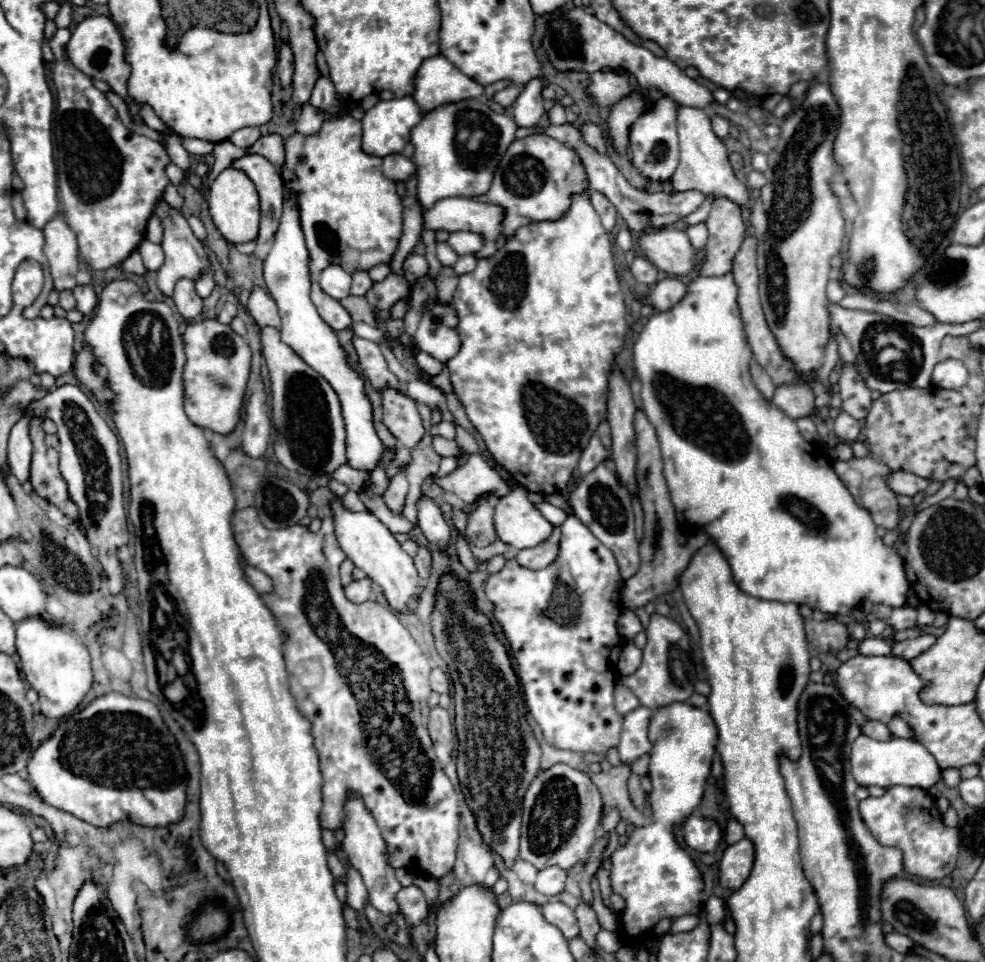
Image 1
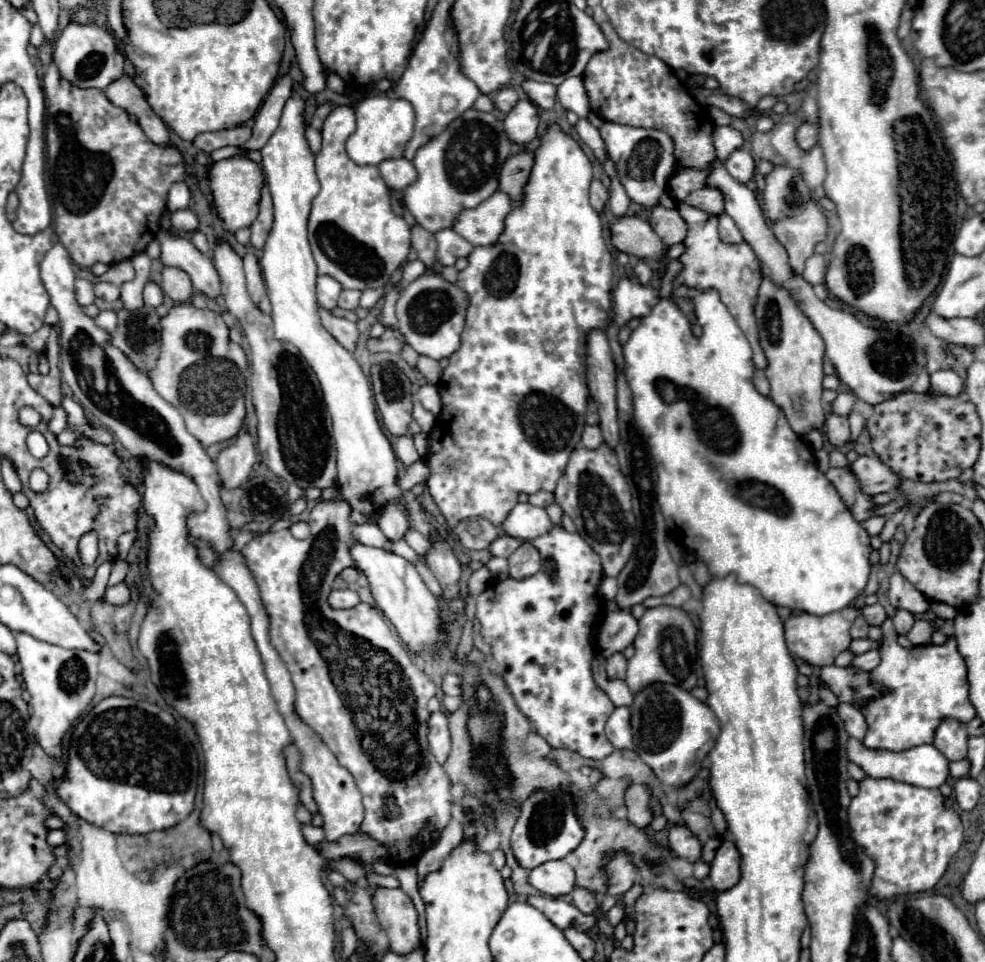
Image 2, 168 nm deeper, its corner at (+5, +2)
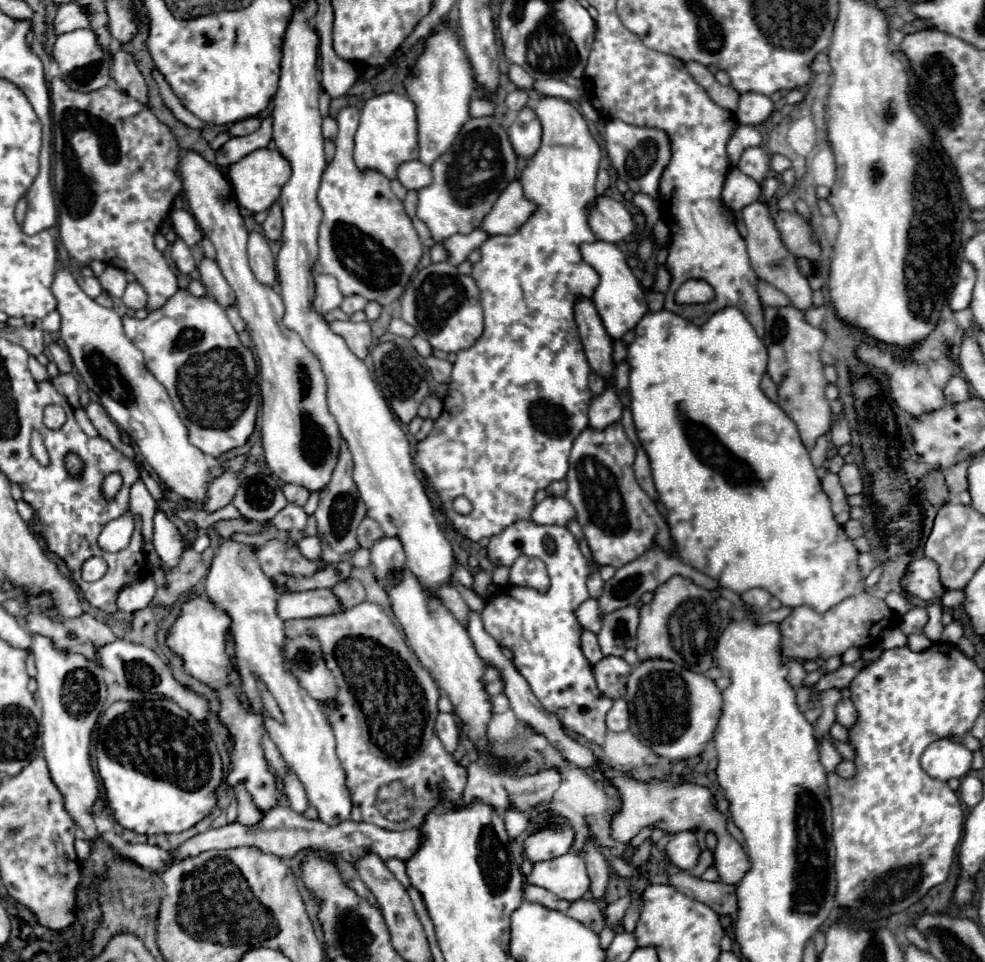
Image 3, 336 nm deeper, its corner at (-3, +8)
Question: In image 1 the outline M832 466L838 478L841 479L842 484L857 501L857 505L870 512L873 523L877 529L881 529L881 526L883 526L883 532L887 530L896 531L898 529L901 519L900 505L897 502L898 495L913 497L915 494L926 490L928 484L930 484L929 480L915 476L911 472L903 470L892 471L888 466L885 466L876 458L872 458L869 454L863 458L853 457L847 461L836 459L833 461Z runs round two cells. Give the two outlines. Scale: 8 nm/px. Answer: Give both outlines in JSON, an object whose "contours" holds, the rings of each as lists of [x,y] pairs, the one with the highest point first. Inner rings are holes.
{"contours":[[[[869,454],[863,458],[853,457],[847,461],[836,459],[833,461],[832,466],[838,478],[841,479],[842,484],[849,490],[850,495],[853,496],[855,501],[857,501],[857,505],[870,512],[877,529],[881,529],[881,526],[883,526],[883,532],[887,530],[896,531],[898,529],[901,519],[899,512],[900,505],[897,502],[898,494],[895,494],[887,486],[886,478],[889,472],[892,471],[888,466],[885,466],[885,464],[876,458],[872,458]]],[[[896,470],[889,472],[886,478],[887,486],[898,495],[913,497],[919,492],[923,492],[930,484],[929,480],[915,476],[911,472]]]]}

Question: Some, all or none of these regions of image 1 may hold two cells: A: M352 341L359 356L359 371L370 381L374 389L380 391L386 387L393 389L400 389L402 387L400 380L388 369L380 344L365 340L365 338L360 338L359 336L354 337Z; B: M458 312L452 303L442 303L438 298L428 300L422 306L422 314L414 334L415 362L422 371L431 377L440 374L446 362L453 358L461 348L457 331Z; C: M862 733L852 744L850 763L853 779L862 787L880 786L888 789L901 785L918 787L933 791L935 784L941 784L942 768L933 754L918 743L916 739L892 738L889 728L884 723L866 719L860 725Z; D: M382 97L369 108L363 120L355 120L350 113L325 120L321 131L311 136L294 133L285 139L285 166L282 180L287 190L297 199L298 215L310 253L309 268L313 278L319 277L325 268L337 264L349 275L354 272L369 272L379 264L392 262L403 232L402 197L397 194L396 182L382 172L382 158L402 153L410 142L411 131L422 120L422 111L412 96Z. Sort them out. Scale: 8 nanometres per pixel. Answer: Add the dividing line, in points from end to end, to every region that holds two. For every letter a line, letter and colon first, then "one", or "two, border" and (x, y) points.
A: one
B: two, border (415, 350), (426, 351), (444, 364)
C: two, border (862, 734), (880, 740), (892, 738)
D: two, border (360, 121), (360, 147), (366, 153), (378, 156), (381, 159)

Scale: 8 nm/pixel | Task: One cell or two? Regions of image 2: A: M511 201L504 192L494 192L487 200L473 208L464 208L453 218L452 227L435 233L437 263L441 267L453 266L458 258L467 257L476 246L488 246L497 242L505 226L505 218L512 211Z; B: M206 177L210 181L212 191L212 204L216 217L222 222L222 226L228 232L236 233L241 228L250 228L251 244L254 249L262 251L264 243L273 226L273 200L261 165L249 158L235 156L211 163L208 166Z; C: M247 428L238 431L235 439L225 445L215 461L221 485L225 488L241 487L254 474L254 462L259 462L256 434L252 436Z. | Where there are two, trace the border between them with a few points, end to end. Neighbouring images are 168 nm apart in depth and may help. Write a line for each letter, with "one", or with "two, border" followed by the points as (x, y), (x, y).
A: two, border (451, 228), (463, 237), (474, 246)
B: two, border (264, 182), (260, 191), (258, 213), (249, 227)
C: one

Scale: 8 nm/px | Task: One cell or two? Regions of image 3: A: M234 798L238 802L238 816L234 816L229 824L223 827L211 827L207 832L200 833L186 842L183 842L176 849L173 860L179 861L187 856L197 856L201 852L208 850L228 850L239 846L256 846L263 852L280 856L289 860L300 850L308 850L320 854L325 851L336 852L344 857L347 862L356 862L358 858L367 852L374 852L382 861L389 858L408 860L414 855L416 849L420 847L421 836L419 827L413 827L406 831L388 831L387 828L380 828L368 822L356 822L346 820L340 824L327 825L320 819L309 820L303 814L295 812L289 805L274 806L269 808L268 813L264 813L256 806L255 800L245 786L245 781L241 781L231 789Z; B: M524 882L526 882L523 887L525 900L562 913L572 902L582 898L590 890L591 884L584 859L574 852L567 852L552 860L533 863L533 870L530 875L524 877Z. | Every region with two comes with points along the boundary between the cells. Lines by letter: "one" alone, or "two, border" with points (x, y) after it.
A: two, border (265, 813), (263, 818), (254, 825), (247, 826), (233, 820)
B: two, border (526, 883), (539, 885), (558, 897), (571, 902)

